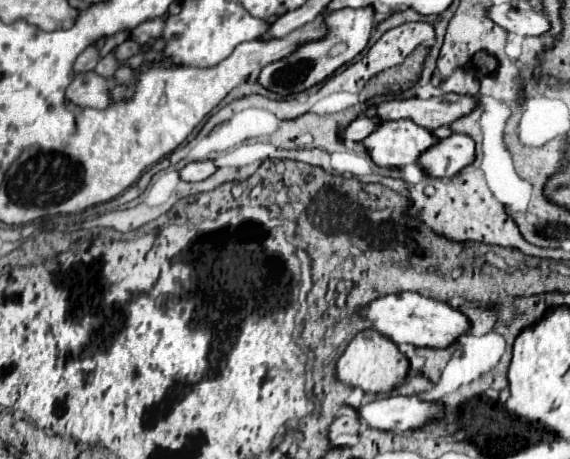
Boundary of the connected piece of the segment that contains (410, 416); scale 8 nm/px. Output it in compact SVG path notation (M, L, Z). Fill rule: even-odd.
M416 395L410 397L386 397L376 399L358 409L358 417L372 429L380 431L408 431L418 429L432 417L442 415L442 405L422 401Z

